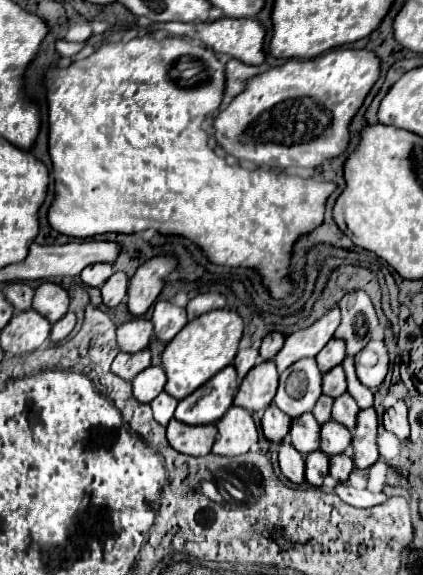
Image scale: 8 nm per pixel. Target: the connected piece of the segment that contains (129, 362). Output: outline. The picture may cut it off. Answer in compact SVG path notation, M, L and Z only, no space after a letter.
M149 349L139 351L135 355L131 353L119 353L113 363L111 363L111 371L115 375L119 375L125 381L133 381L135 375L139 375L147 365L151 365L151 353Z

